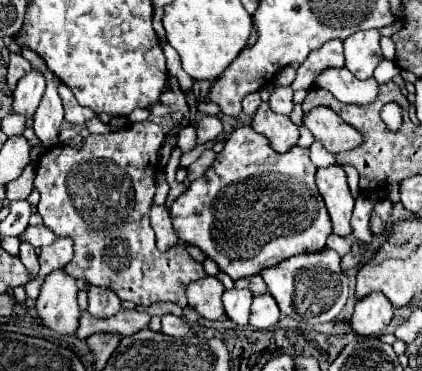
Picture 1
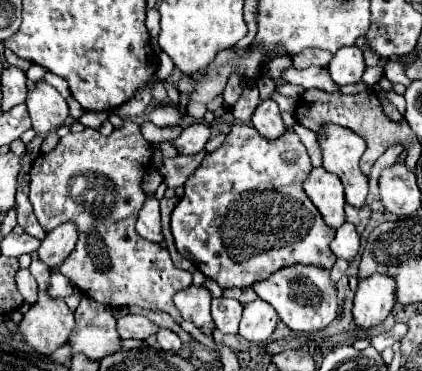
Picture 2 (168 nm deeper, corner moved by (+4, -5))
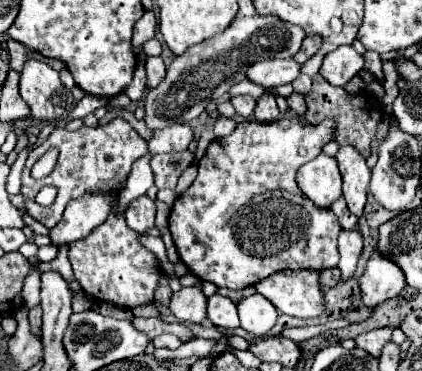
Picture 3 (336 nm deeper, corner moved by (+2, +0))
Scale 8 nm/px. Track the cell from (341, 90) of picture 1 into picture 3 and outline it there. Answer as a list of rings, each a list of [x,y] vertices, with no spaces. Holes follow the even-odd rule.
[[[266,59],[254,63],[248,69],[248,79],[264,87],[278,87],[292,83],[298,75],[300,65],[294,59]]]

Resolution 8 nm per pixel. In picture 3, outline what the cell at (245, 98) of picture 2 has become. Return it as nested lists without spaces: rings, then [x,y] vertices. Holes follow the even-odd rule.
[[[236,95],[230,99],[230,103],[234,105],[236,113],[242,117],[250,117],[254,113],[254,107],[256,107],[256,101],[250,95]]]

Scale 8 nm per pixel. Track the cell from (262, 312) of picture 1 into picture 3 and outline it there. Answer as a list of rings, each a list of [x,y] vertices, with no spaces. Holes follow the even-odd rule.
[[[260,293],[242,299],[238,303],[238,313],[240,313],[240,327],[260,339],[270,333],[270,329],[276,325],[278,319],[278,309],[274,309],[274,305]]]

